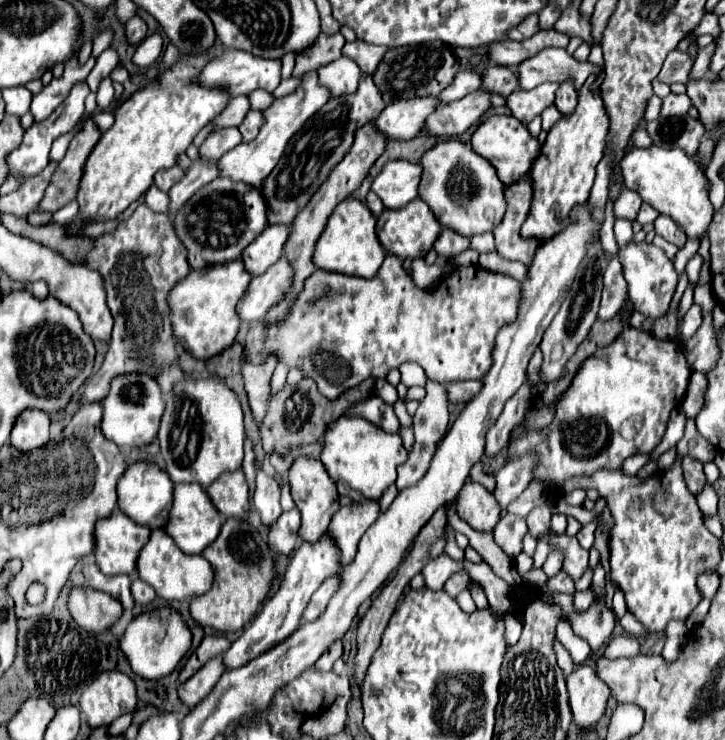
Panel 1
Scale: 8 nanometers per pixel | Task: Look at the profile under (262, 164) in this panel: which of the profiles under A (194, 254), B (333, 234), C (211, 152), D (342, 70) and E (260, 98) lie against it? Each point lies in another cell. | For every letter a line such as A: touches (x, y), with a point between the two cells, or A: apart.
A: touches (239, 181)
B: apart
C: touches (228, 151)
D: touches (323, 85)
E: touches (268, 106)

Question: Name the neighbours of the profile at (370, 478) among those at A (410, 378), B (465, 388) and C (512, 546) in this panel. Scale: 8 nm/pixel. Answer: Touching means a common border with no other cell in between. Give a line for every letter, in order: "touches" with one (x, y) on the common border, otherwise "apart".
A: apart
B: apart
C: apart

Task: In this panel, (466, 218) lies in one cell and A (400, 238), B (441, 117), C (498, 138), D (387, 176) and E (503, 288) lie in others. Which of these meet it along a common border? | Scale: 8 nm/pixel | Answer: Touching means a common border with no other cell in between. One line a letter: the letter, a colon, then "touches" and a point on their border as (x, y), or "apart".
A: touches (430, 210)
B: touches (447, 137)
C: touches (489, 162)
D: touches (420, 179)
E: apart

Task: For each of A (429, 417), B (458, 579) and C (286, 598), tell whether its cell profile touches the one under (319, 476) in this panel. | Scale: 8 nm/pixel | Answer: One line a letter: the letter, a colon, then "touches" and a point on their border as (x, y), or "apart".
A: apart
B: apart
C: touches (315, 541)

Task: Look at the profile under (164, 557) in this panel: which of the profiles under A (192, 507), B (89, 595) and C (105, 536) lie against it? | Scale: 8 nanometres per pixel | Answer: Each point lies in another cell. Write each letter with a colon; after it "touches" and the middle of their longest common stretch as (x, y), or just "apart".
A: touches (178, 545)
B: apart
C: touches (141, 550)

